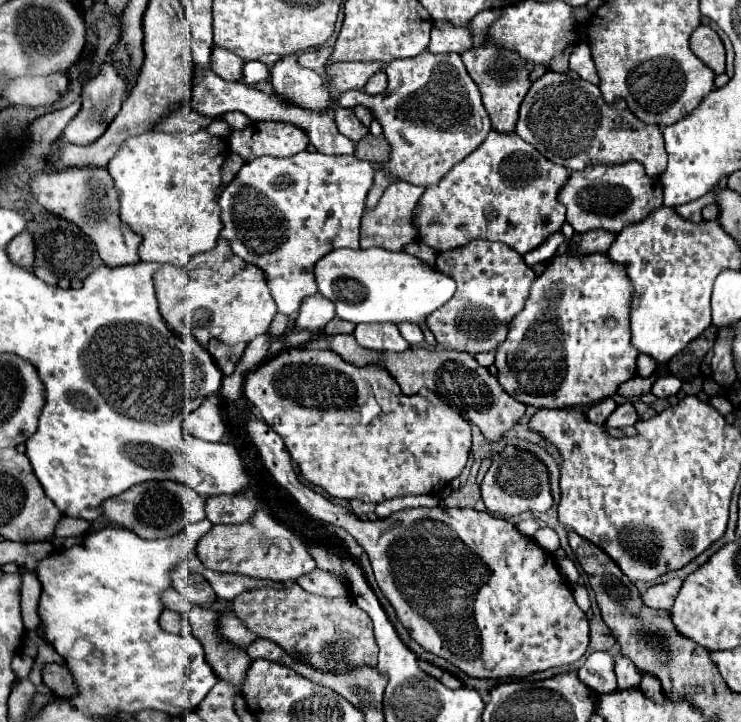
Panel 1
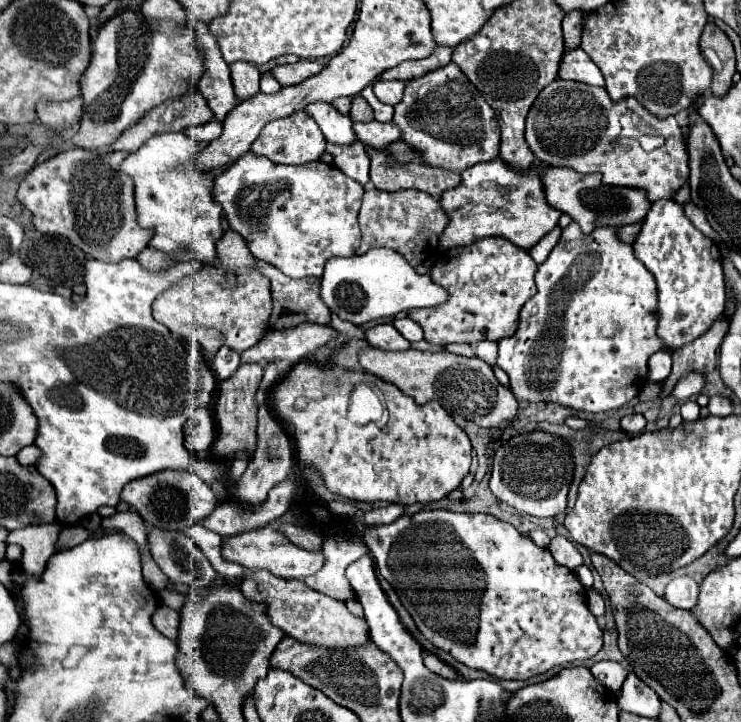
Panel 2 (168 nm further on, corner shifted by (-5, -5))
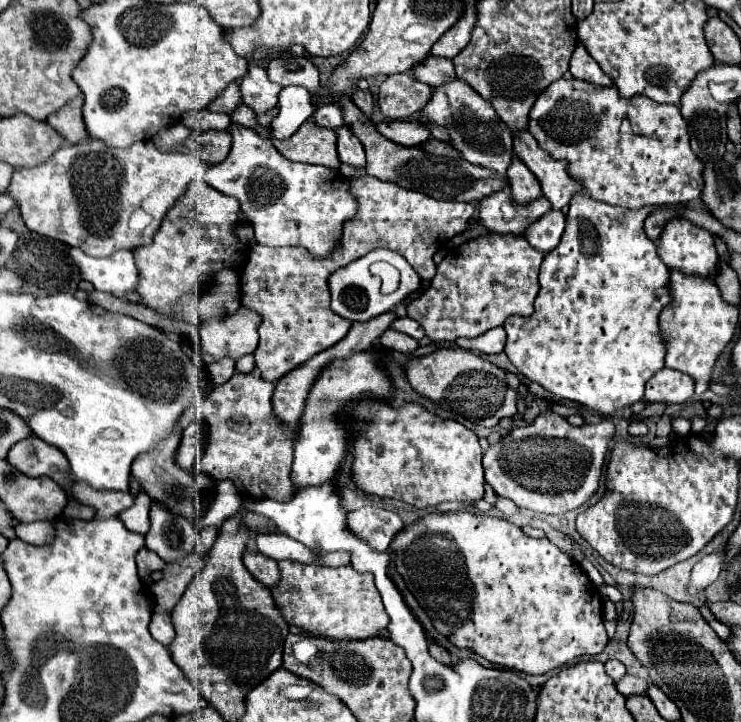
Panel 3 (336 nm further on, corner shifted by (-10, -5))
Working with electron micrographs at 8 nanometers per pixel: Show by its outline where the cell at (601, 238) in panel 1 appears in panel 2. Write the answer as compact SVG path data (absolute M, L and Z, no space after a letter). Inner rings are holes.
M641 223L621 227L621 229L617 229L617 237L619 237L619 241L623 241L623 243L629 243L629 245L631 245L631 243L635 241L635 237L637 237L639 229L641 229Z

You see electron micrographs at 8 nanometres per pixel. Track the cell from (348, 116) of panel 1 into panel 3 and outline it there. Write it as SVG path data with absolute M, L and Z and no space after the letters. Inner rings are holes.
M382 121L376 125L376 129L390 141L404 147L418 147L432 137L430 127L420 121Z

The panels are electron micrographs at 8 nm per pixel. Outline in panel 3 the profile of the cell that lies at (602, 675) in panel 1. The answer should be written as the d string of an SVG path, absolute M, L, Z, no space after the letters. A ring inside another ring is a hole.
M616 659L606 661L604 665L606 665L606 673L608 673L608 675L610 675L614 681L622 679L622 677L624 677L624 673L626 673L626 667L624 667L620 661L616 661Z

